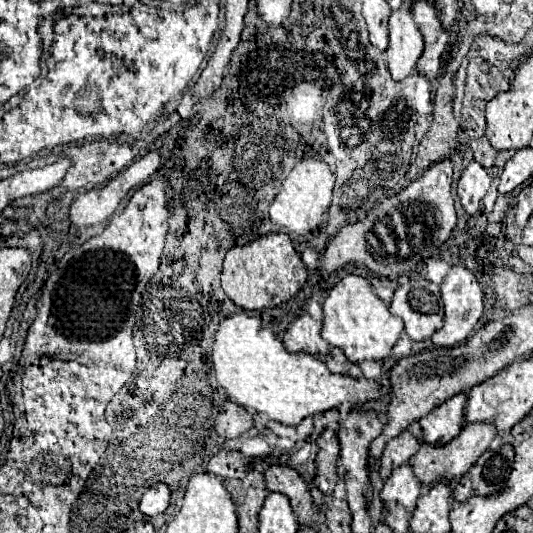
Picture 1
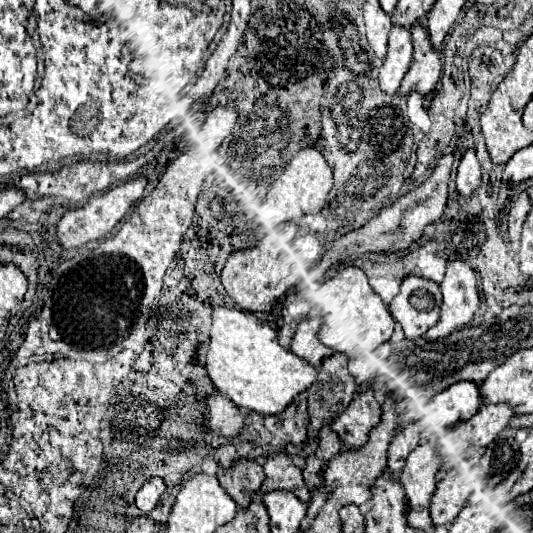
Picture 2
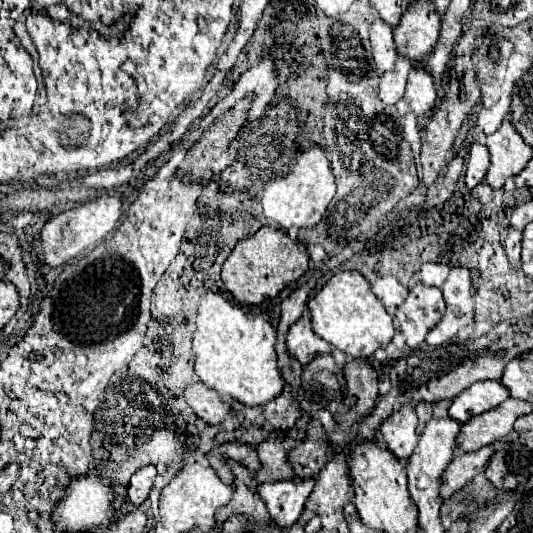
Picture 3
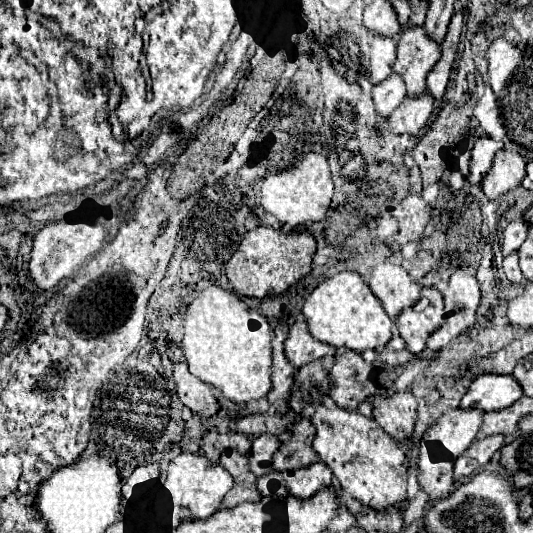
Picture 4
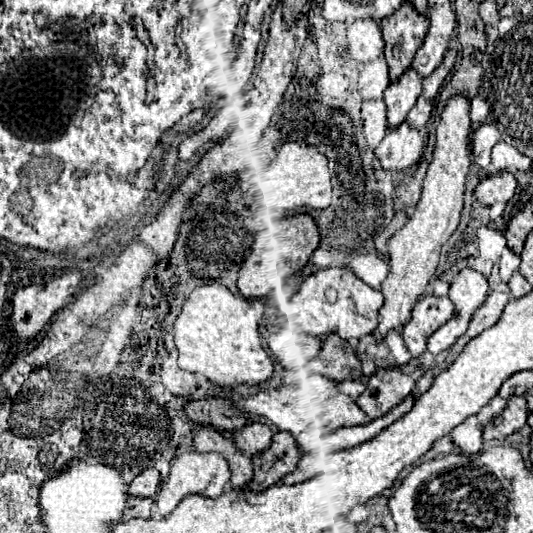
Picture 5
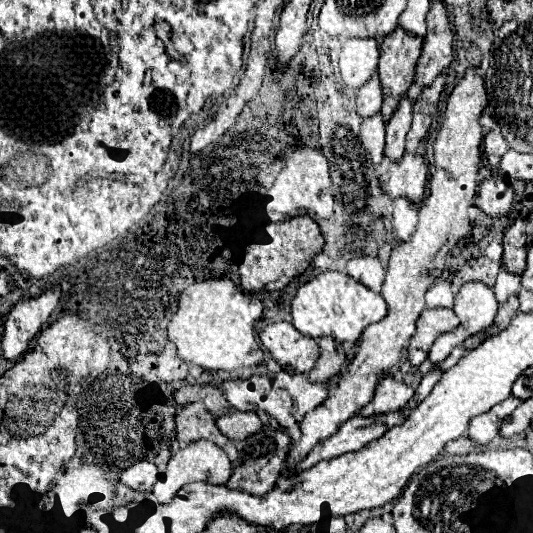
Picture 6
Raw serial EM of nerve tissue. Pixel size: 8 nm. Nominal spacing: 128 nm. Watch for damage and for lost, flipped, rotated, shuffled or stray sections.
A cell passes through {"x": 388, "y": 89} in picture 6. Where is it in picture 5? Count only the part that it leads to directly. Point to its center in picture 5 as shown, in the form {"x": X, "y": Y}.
{"x": 406, "y": 28}

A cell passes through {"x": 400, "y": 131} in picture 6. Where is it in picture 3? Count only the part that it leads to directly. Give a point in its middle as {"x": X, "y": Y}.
{"x": 417, "y": 35}

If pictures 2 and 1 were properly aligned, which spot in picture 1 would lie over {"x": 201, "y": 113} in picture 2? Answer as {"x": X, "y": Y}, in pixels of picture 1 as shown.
{"x": 205, "y": 116}

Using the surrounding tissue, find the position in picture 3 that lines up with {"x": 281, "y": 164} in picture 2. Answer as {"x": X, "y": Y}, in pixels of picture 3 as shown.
{"x": 284, "y": 168}

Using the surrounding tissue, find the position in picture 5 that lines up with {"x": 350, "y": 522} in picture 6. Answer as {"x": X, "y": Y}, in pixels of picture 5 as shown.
{"x": 345, "y": 518}

